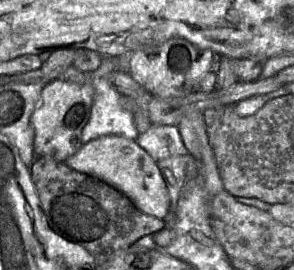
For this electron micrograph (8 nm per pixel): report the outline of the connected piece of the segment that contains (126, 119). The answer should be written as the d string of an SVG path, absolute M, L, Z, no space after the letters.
M104 57L102 65L92 74L94 102L88 123L82 131L82 144L105 136L117 135L137 140L140 136L134 123L134 114L121 104L120 93L112 86L110 75L123 71L117 57Z

